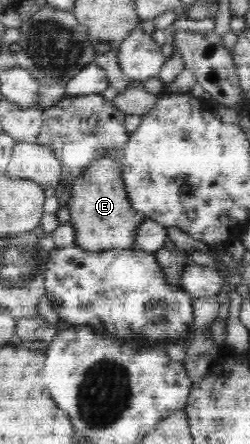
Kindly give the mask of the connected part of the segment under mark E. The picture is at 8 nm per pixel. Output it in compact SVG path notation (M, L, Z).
M96 159L91 161L86 171L74 179L72 195L69 199L69 222L74 226L74 245L85 251L110 251L110 249L133 249L137 227L146 218L132 208L122 176L121 160Z

